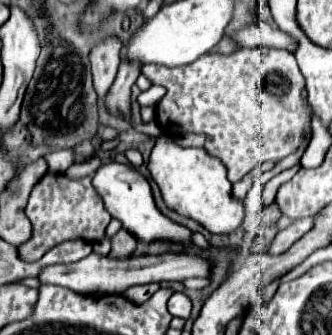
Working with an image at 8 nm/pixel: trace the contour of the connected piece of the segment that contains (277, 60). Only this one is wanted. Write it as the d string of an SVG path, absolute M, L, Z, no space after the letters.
M242 48L232 54L202 54L198 60L186 66L160 66L146 64L142 74L156 86L164 86L166 94L156 104L156 120L166 136L178 138L182 134L204 134L208 142L204 144L206 152L218 158L228 168L228 180L238 182L242 176L252 172L258 164L268 160L280 160L294 154L304 142L312 108L308 100L304 100L302 90L306 88L304 76L298 70L296 58L288 50L278 48Z

